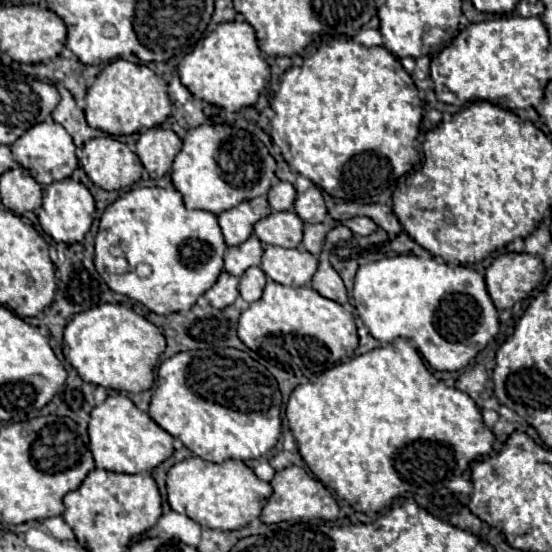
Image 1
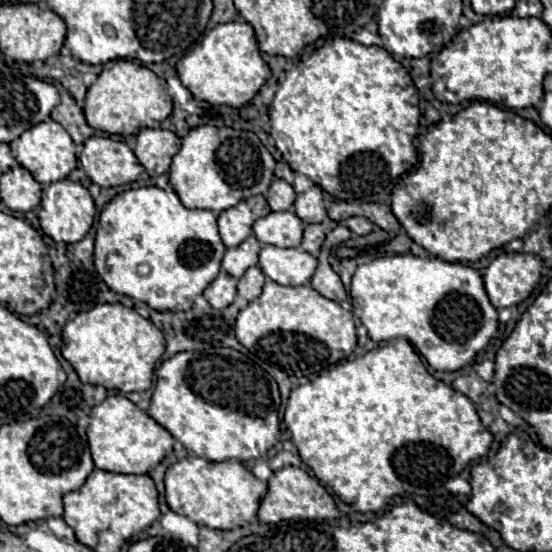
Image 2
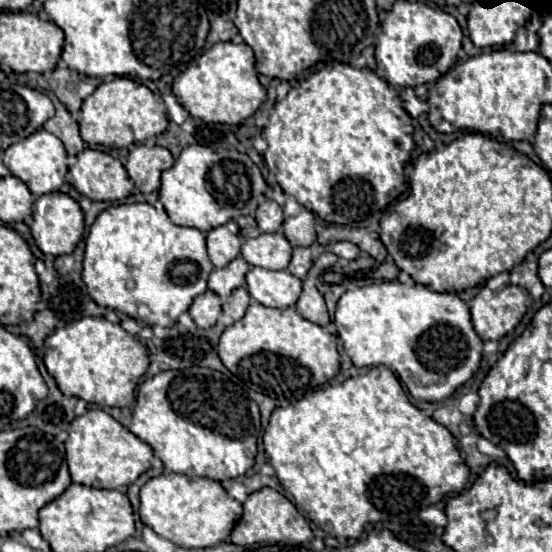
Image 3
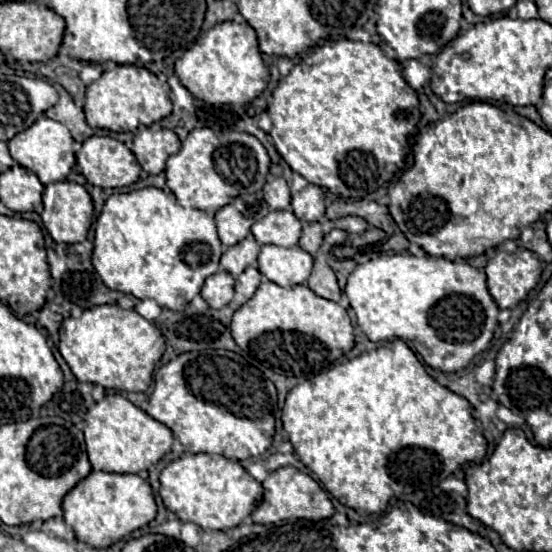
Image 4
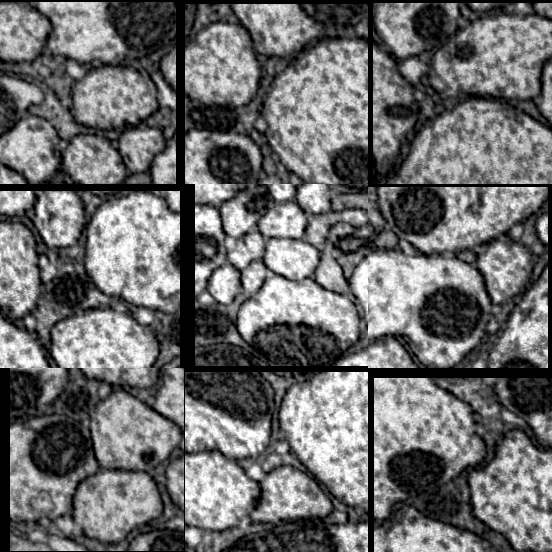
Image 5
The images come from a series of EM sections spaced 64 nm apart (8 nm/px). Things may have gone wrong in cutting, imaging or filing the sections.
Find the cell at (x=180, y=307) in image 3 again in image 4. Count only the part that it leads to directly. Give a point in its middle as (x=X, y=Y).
(x=145, y=245)

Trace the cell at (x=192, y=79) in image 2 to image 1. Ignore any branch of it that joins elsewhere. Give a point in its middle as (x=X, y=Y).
(x=226, y=69)

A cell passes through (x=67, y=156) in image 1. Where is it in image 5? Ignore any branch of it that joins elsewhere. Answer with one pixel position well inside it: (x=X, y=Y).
(x=33, y=148)

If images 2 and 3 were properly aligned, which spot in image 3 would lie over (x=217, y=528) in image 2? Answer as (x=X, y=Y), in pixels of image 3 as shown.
(x=193, y=547)

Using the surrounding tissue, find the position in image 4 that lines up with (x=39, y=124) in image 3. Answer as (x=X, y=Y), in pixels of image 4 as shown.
(x=44, y=113)

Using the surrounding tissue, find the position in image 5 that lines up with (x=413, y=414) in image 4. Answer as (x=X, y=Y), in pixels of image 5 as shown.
(x=417, y=418)

